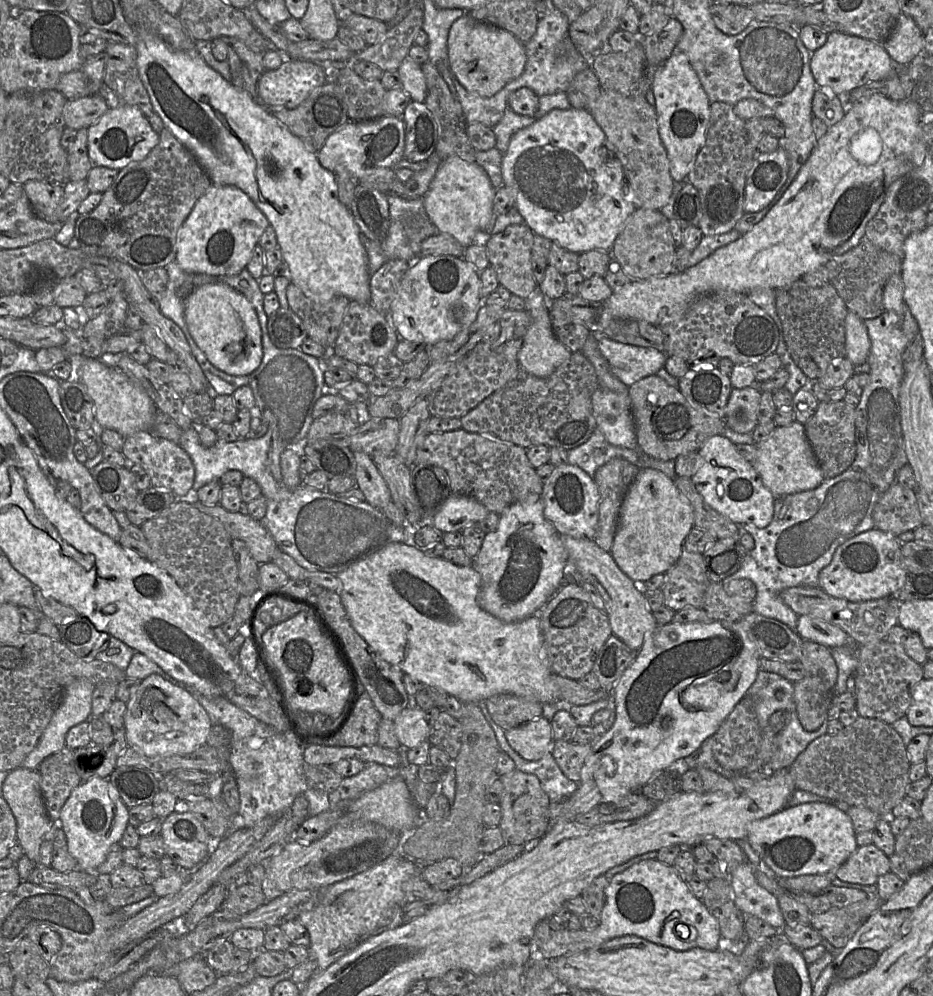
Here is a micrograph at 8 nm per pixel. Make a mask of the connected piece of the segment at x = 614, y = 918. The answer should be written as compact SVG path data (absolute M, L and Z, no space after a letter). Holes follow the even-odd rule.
M657 859L639 861L610 878L605 896L599 925L595 930L552 930L547 940L539 940L539 950L544 961L584 952L625 935L635 935L677 951L694 947L710 951L724 949L717 919L702 901L693 895L685 877L674 865L666 865ZM679 922L696 928L695 940L686 941L675 935L674 928Z

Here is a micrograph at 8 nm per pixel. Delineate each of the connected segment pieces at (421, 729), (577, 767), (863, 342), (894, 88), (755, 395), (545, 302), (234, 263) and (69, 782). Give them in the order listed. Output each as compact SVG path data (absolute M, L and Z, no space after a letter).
M406 707L394 720L396 737L403 749L419 746L429 736L429 724L425 711L419 708Z
M555 740L552 754L564 775L579 783L581 771L590 753L591 744L577 744L571 741Z
M848 311L845 318L845 357L853 365L860 365L868 360L871 341L867 328L857 314Z
M833 31L833 32L827 33L827 34L828 34L827 41L825 42L825 44L823 46L821 46L820 48L818 48L817 50L813 51L810 55L810 67L811 67L811 71L812 71L814 79L815 79L815 82L817 84L817 87L828 88L835 95L839 95L842 93L849 93L853 89L855 89L859 86L862 86L868 82L885 80L886 81L886 91L887 91L886 96L888 98L890 98L891 100L894 100L894 101L902 101L902 100L906 99L906 93L905 93L905 91L901 85L900 79L899 79L899 73L900 73L900 71L902 71L902 69L900 69L900 67L903 67L903 66L895 65L895 63L890 58L889 54L886 52L886 50L884 49L882 44L874 42L869 39L859 37L859 36L849 35L849 34L846 34L841 31Z
M748 386L731 390L724 420L728 427L738 433L752 433L759 424L758 411L762 391Z
M537 287L525 300L525 310L530 314L532 324L525 335L522 348L518 354L518 362L521 370L536 377L548 377L564 362L568 361L573 353L554 334L549 314L552 299L546 297Z
M212 184L178 229L175 260L188 273L236 275L246 268L255 246L269 225L263 212L241 189Z
M47 757L40 764L40 789L48 816L55 823L59 823L60 812L72 790L82 783L71 764L64 764Z

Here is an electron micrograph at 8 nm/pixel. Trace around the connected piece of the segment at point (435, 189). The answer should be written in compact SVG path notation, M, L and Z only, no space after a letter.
M451 156L442 161L437 169L423 196L423 205L439 233L451 235L467 248L474 243L475 236L483 233L489 224L496 190L485 170L476 162L470 163L458 156Z

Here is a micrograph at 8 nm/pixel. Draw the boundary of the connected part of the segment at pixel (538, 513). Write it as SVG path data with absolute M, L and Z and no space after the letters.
M540 497L534 503L516 502L500 514L495 531L485 535L481 549L473 559L473 567L481 577L481 588L477 598L479 607L506 623L524 620L537 615L547 601L563 585L564 568L568 563L568 552L561 535L544 517L544 502Z

